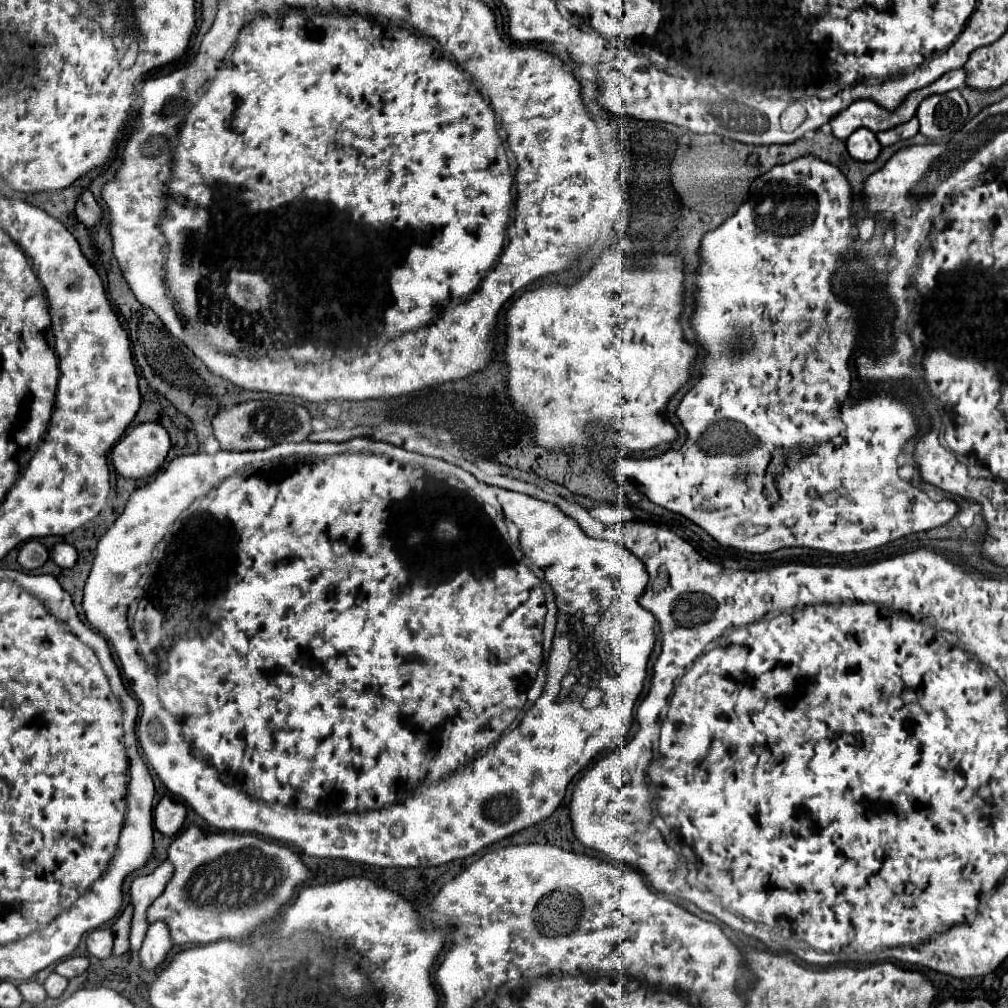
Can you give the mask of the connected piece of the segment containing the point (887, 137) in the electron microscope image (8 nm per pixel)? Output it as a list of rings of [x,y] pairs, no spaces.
[[[911,118],[909,122],[903,122],[903,124],[887,130],[887,132],[879,132],[877,140],[881,142],[881,146],[891,146],[899,140],[907,140],[907,138],[915,136],[917,132],[919,132],[919,122],[917,122],[917,118]]]

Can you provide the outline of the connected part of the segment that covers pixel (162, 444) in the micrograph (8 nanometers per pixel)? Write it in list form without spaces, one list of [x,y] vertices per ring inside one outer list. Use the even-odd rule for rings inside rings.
[[[143,422],[117,442],[111,458],[117,474],[139,480],[159,470],[169,448],[167,430],[159,422]]]

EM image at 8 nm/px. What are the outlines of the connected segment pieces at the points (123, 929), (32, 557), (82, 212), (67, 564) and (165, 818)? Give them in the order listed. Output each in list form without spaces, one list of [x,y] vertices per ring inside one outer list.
[[[129,904],[121,916],[115,920],[115,924],[111,926],[113,934],[115,934],[115,946],[113,946],[113,954],[121,956],[129,950],[129,928],[131,928],[131,916],[133,916],[133,906]]]
[[[29,540],[25,542],[21,548],[19,548],[19,556],[17,556],[17,562],[25,568],[25,570],[35,570],[39,566],[43,566],[49,558],[49,552],[47,548],[37,542],[37,540]]]
[[[85,188],[85,190],[81,192],[81,196],[79,196],[79,200],[77,200],[77,204],[75,204],[75,212],[77,212],[77,218],[79,218],[87,228],[95,226],[95,224],[101,220],[101,208],[99,208],[97,200],[93,198],[91,190],[87,190],[87,188]]]
[[[59,542],[51,550],[51,558],[61,568],[73,568],[77,562],[77,550],[67,542]]]
[[[163,796],[153,812],[155,828],[165,836],[175,836],[185,822],[185,806],[171,796]]]

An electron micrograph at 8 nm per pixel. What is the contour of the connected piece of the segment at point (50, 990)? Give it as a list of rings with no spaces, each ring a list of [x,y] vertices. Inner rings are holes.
[[[53,972],[53,974],[45,980],[43,988],[45,988],[45,992],[47,992],[49,998],[59,998],[59,996],[65,992],[65,988],[67,988],[67,978],[63,978],[63,976],[59,976],[59,974]]]

